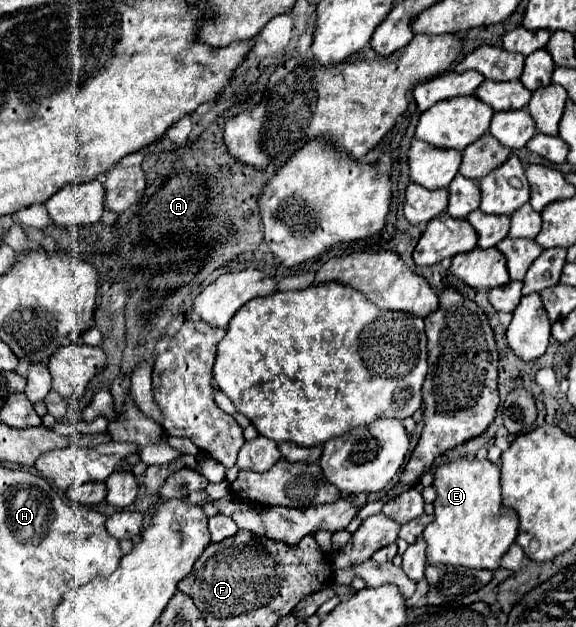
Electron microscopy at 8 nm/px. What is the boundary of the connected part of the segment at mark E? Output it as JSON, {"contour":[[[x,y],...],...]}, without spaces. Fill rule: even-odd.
{"contour":[[[456,459],[440,465],[434,471],[432,487],[436,489],[434,499],[434,521],[424,529],[422,537],[428,543],[430,565],[464,565],[476,569],[498,569],[500,557],[514,543],[518,533],[518,517],[514,511],[504,511],[500,503],[500,467],[488,459]]]}

